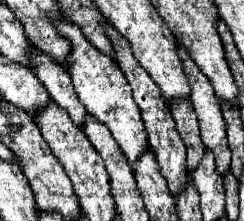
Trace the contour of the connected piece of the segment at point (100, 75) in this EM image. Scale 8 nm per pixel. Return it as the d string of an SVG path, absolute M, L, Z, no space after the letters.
M62 21L58 29L64 37L68 37L72 41L72 55L70 55L68 73L72 77L72 85L78 93L78 99L84 103L86 111L96 121L104 123L110 129L110 133L118 141L122 153L128 157L130 167L134 167L136 161L142 157L142 153L148 151L148 143L146 143L148 137L146 137L146 129L144 129L144 123L140 117L140 109L132 99L132 89L130 89L124 73L120 71L118 63L114 59L106 57L96 47L92 47L92 43L84 37L80 27L76 27L74 23Z

